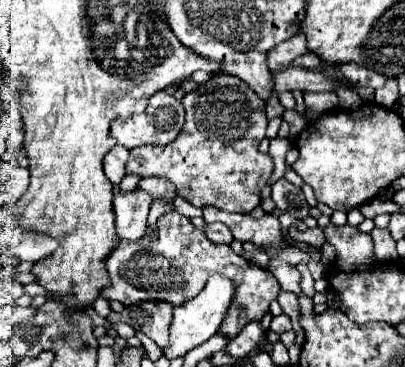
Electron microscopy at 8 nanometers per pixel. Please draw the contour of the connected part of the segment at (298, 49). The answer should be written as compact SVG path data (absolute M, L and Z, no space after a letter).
M297 33L293 35L291 39L275 45L269 53L267 53L267 63L269 63L269 69L275 73L275 71L281 71L289 65L293 65L293 61L301 55L307 55L311 53L309 47L307 47L307 39L305 39L305 33Z

